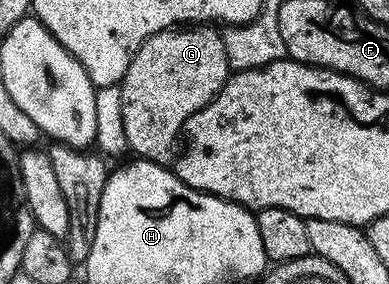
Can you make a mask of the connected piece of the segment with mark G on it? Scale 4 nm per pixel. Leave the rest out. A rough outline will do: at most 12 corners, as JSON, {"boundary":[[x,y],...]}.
{"boundary":[[220,29],[153,34],[119,83],[123,132],[168,163],[230,73]]}

